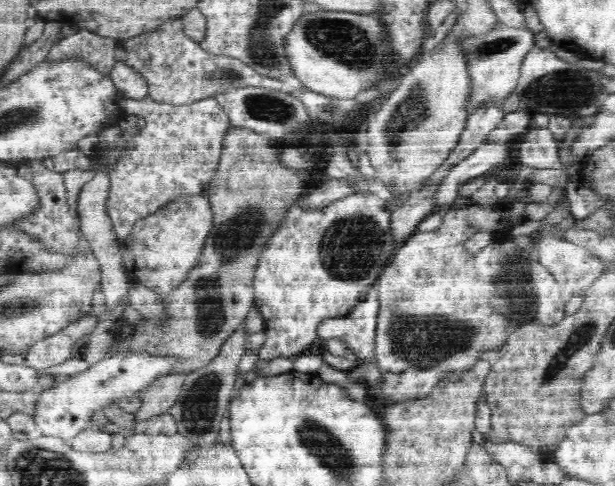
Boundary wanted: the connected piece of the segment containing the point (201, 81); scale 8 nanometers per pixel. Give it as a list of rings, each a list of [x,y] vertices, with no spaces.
[[[174,18],[129,40],[119,41],[115,55],[137,69],[148,82],[149,96],[154,101],[170,105],[188,105],[210,97],[226,85],[250,85],[274,91],[288,91],[290,83],[260,75],[251,65],[232,56],[214,56],[204,51],[197,41],[190,39]]]

